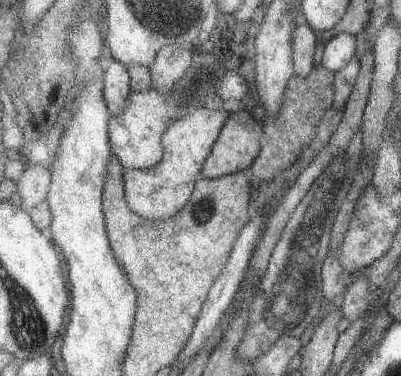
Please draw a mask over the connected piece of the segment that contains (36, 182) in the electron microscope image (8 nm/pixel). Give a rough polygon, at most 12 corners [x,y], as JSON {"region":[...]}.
{"region":[[26,164],[16,180],[20,204],[32,210],[46,202],[50,174]]}

